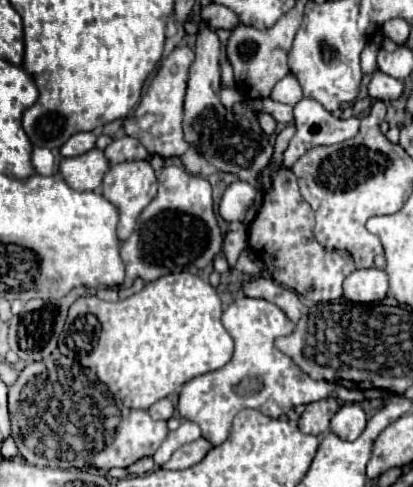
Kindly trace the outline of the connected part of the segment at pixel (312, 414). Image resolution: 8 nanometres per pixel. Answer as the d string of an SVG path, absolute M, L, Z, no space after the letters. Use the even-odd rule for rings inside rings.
M326 397L322 401L306 405L306 411L300 415L300 431L308 435L320 435L330 429L330 419L338 411L338 399Z

